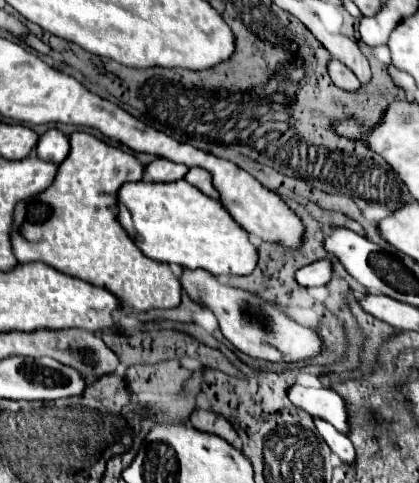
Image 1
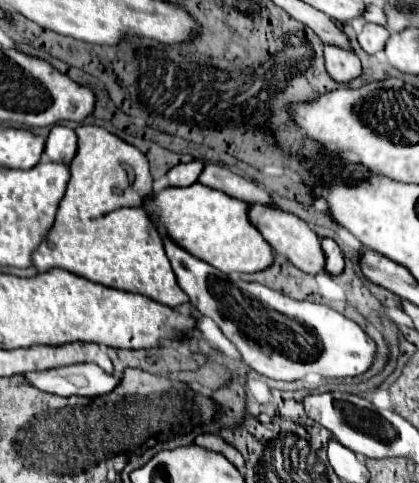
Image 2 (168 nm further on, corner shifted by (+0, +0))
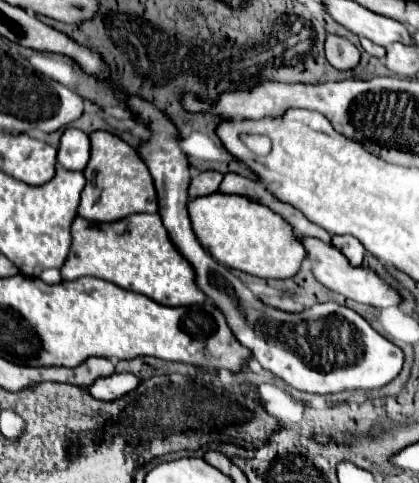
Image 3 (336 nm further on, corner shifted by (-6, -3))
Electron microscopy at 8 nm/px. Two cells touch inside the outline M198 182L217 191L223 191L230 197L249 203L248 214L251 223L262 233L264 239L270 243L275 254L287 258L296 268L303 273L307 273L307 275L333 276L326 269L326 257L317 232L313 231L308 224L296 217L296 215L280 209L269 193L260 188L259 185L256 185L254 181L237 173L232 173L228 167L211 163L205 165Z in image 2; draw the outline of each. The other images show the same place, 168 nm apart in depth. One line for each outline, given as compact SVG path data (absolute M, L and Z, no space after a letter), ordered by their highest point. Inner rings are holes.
M216 163L205 165L198 182L249 204L260 204L263 208L279 208L269 193L254 181L232 173L228 167Z
M249 204L248 214L251 223L270 243L275 254L287 258L296 268L303 273L307 273L307 275L333 276L326 269L326 257L317 232L313 231L302 219L292 213L283 211L283 209L263 208L263 205L260 204Z

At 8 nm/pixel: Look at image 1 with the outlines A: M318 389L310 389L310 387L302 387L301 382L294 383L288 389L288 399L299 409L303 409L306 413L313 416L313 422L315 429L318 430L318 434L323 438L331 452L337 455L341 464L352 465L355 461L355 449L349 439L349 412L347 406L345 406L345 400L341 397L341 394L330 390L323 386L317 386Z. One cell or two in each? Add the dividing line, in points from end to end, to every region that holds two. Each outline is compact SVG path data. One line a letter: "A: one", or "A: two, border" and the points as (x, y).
A: two, border (313, 417), (319, 416), (327, 420), (347, 435)

